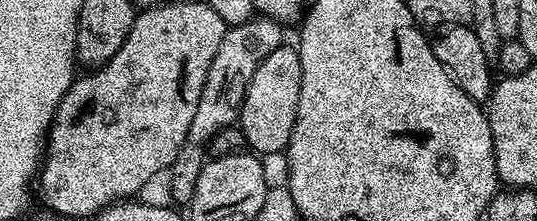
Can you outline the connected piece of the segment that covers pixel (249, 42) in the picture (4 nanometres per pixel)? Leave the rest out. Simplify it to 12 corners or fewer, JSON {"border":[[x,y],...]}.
{"border":[[263,16],[225,29],[166,174],[191,203],[214,132],[239,123],[258,64],[285,41]]}

